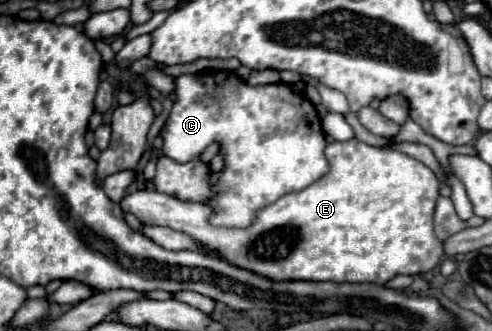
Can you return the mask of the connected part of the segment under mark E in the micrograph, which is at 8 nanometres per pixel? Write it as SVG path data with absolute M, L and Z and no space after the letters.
M357 138L353 140L347 140L347 142L331 142L327 144L325 148L325 154L327 154L327 162L329 162L329 172L313 182L311 186L307 186L305 190L301 192L291 192L291 194L285 194L281 196L277 202L261 208L257 214L255 214L255 222L247 228L219 228L219 226L213 226L209 222L213 210L209 204L201 204L201 202L183 202L175 196L169 196L169 194L159 194L159 192L149 192L149 190L139 190L135 194L129 194L121 200L121 208L125 212L131 212L139 218L139 222L143 224L153 224L153 226L169 226L177 232L185 232L187 236L193 238L193 242L199 246L199 248L205 248L209 256L217 256L217 258L223 258L225 262L231 262L231 266L239 266L241 270L255 270L255 274L263 274L263 278L275 278L275 282L285 282L287 278L299 278L299 280L311 280L311 282L323 282L323 280L329 280L329 282L373 282L373 284L387 284L393 276L399 276L399 274L425 274L429 270L433 270L437 264L439 264L439 258L443 254L443 244L441 240L435 236L433 232L433 210L435 210L435 202L439 198L439 180L435 176L435 190L433 190L433 172L421 164L419 160L403 154L403 152L397 152L397 150L391 150L391 148L375 148L375 146L369 146L369 144L363 144L359 142Z

